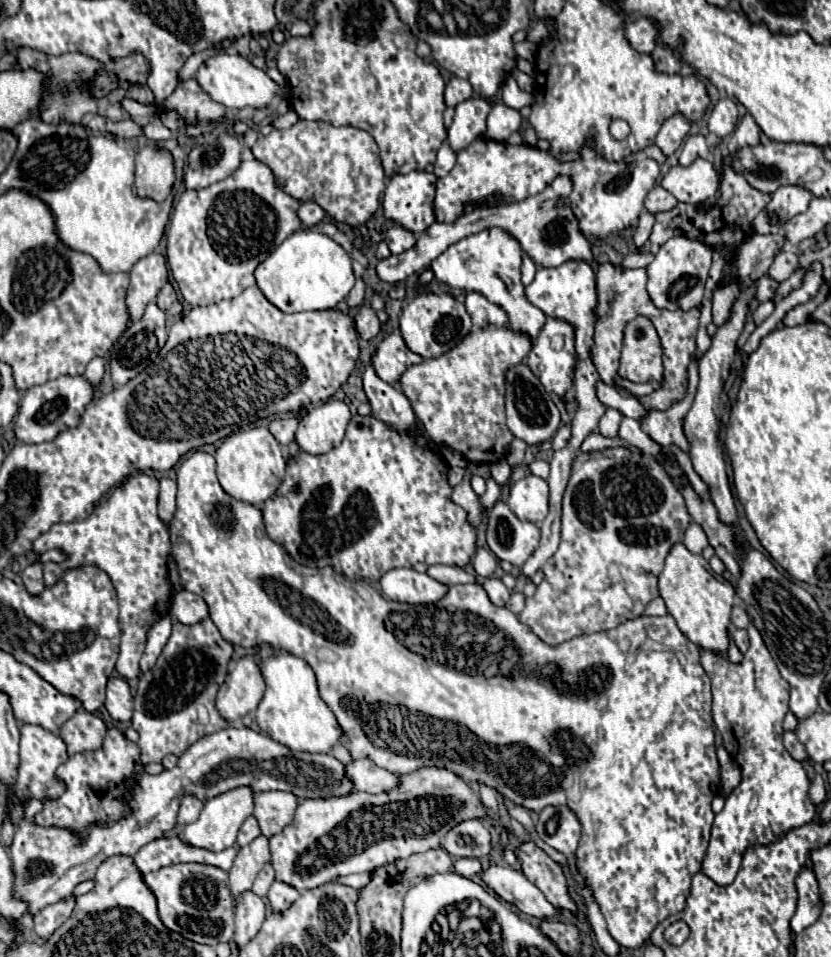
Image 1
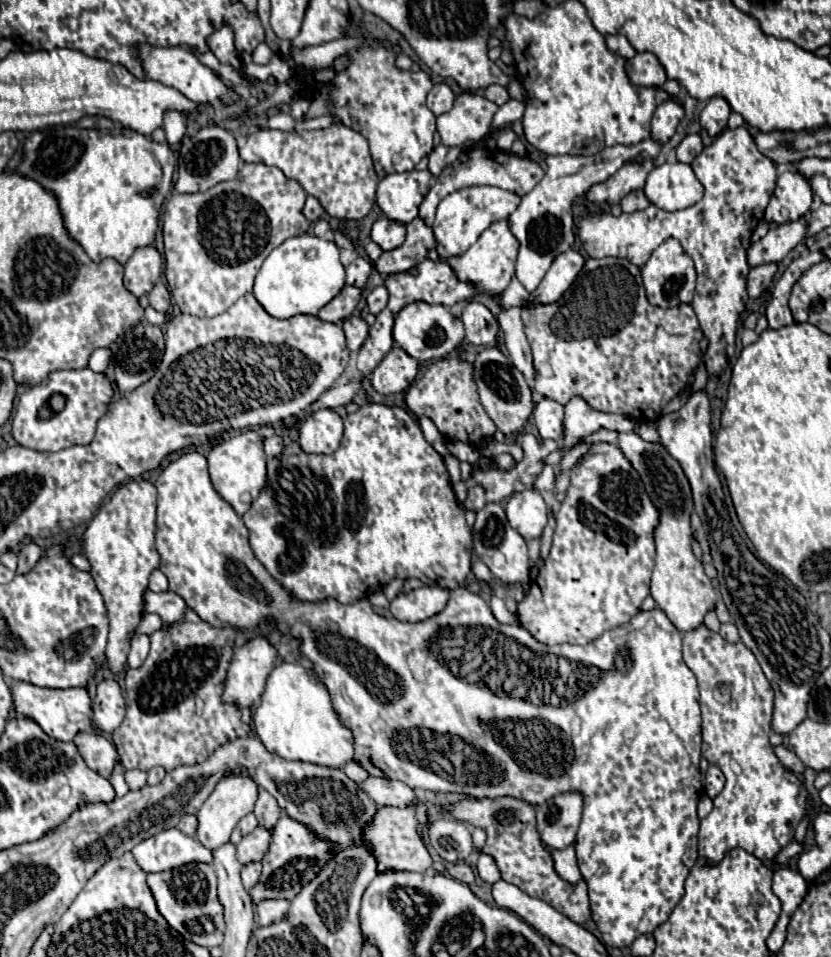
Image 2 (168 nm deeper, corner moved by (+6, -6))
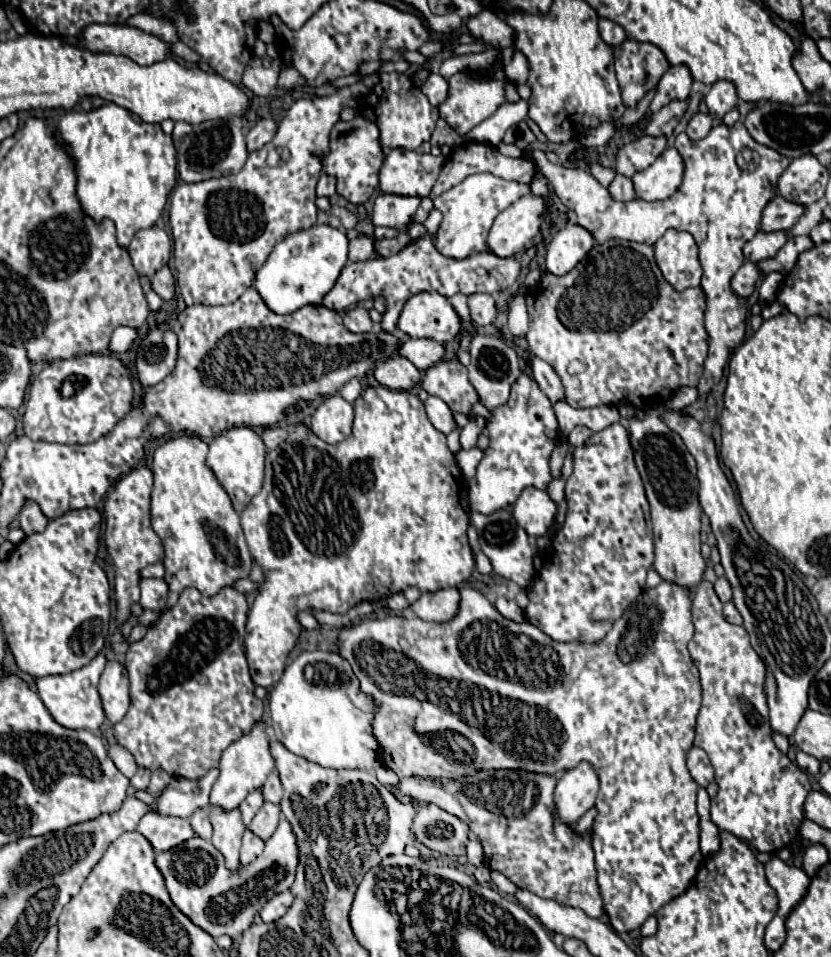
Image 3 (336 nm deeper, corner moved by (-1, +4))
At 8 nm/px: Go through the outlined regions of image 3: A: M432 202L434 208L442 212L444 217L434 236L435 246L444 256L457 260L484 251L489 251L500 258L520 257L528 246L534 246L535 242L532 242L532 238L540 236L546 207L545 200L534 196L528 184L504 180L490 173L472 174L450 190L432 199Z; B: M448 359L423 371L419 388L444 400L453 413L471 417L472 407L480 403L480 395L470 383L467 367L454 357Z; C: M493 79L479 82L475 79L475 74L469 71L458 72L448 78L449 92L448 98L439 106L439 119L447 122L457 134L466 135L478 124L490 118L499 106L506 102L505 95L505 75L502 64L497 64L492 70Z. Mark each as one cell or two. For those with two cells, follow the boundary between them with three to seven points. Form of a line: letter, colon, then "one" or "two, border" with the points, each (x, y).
A: two, border (530, 193), (524, 194), (512, 202), (493, 220), (484, 242), (487, 250)
B: one
C: one

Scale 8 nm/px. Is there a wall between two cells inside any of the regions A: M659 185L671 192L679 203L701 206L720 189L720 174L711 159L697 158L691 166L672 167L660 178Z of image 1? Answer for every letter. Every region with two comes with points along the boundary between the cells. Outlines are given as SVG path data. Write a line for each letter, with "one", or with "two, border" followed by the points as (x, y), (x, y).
A: one

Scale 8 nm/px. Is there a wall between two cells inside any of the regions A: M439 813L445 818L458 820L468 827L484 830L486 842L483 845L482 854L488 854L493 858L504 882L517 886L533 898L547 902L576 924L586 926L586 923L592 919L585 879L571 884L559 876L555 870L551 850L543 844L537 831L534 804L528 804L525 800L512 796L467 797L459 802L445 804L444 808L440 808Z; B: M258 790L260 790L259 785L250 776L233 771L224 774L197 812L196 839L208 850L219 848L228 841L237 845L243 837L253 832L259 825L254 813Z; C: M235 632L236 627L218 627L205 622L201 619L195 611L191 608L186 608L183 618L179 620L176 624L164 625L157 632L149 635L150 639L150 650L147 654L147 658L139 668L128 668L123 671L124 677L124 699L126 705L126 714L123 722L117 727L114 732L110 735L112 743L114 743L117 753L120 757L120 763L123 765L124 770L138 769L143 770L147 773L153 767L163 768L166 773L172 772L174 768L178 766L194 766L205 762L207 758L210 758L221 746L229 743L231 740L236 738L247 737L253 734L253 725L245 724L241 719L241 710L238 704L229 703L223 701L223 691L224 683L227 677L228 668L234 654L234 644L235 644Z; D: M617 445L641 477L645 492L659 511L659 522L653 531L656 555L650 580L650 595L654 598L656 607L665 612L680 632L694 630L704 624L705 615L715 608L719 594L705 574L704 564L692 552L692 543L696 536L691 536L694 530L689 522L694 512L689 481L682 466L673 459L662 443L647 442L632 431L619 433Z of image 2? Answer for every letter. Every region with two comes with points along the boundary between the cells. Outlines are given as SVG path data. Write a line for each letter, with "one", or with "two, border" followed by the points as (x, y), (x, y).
A: one
B: two, border (253, 813), (250, 812), (245, 815), (234, 826), (229, 836), (230, 840)
C: one
D: one

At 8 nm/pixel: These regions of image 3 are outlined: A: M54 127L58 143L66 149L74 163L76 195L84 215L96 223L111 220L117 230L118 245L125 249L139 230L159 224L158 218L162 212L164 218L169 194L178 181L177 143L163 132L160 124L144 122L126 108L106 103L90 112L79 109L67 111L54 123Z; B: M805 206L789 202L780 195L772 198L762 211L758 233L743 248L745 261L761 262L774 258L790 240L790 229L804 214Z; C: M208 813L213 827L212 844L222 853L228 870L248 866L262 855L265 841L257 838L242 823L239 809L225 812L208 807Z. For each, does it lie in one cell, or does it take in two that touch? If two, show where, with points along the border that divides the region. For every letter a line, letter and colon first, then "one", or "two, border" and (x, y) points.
A: one
B: two, border (759, 230), (771, 231), (780, 229), (789, 231)
C: two, border (247, 829), (243, 832), (239, 849), (239, 861), (241, 864)

